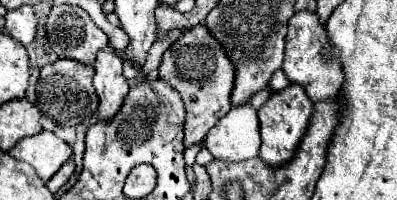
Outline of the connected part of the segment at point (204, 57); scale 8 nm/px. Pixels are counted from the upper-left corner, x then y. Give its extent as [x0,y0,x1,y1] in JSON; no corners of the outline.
[158,25,232,147]

